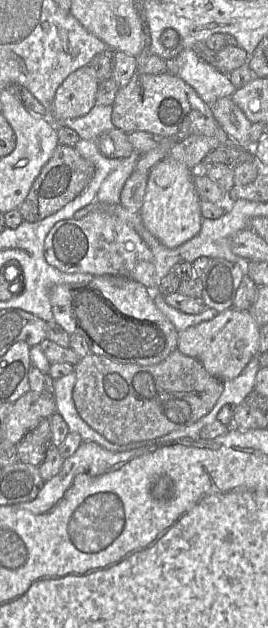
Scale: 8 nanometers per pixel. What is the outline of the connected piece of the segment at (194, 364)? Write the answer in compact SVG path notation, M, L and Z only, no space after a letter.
M178 348L160 363L148 366L118 363L89 353L75 365L75 373L73 400L77 412L91 428L119 445L140 441L159 442L156 439L196 423L214 408L224 388L224 381L210 375L197 359L184 355Z

